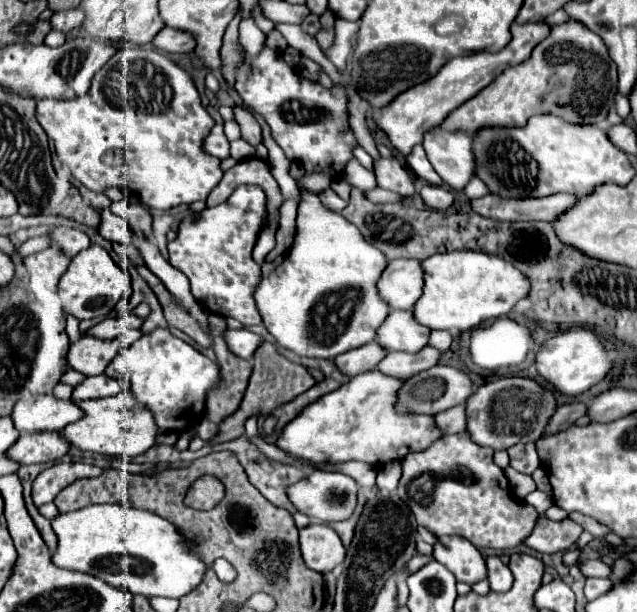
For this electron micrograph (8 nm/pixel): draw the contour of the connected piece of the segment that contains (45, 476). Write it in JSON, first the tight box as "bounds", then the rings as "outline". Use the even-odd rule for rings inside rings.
{"bounds":[32,463,104,507],"outline":[[[58,463],[46,471],[42,471],[32,483],[32,499],[34,505],[40,507],[44,503],[54,501],[54,497],[70,483],[82,477],[98,477],[104,469],[86,463]]]}

